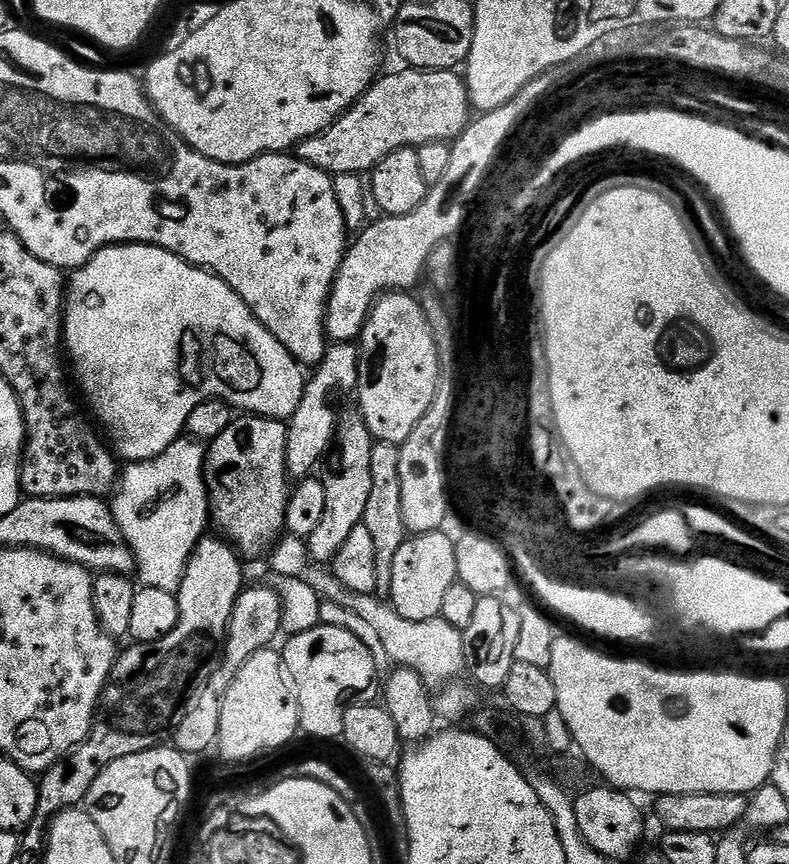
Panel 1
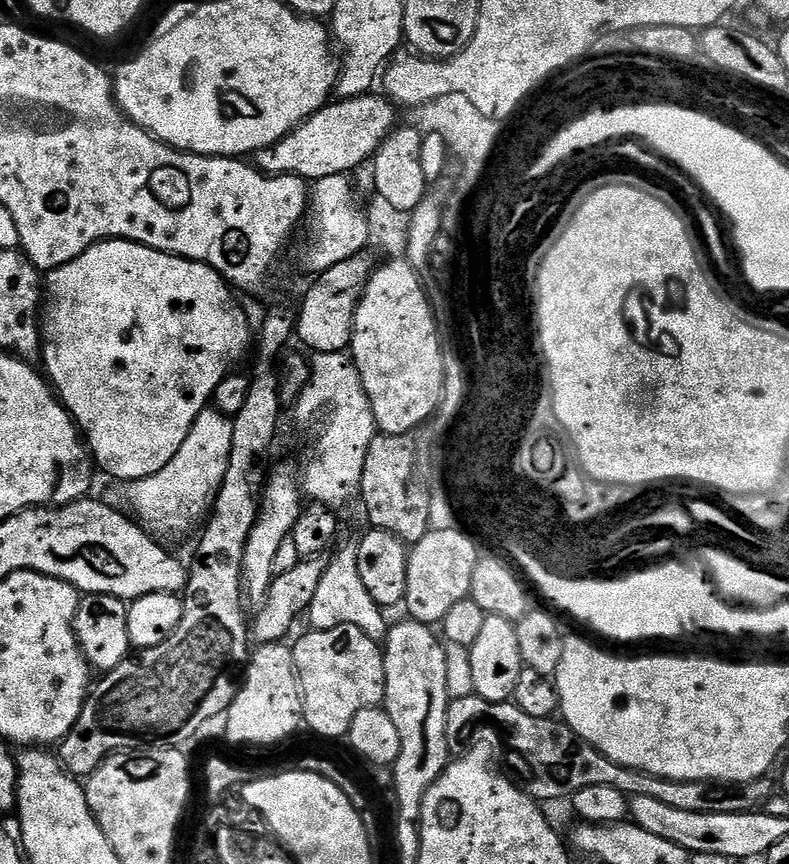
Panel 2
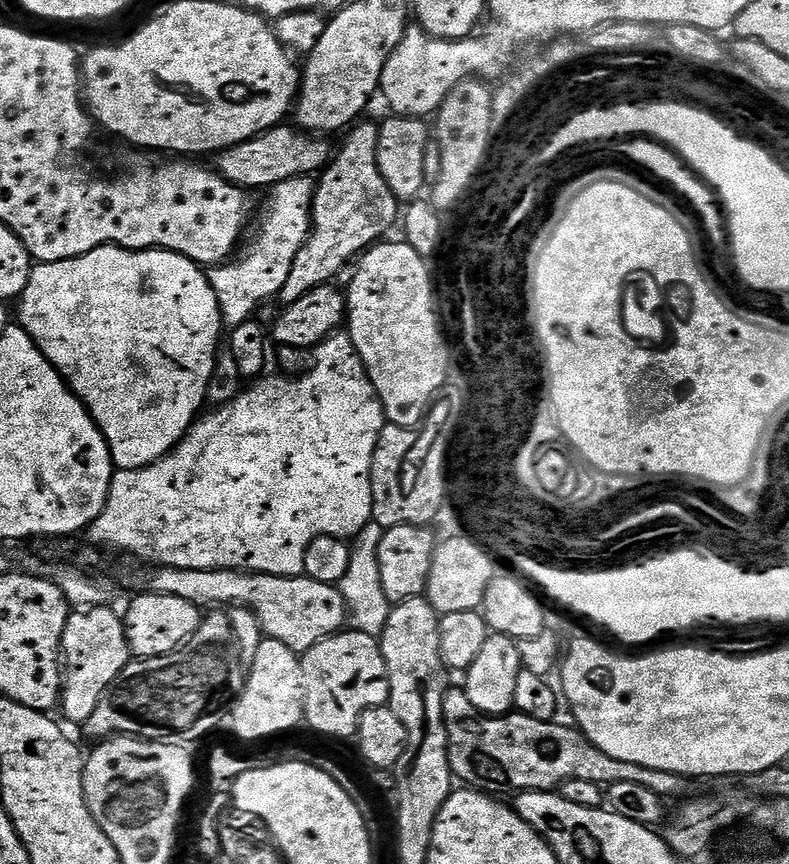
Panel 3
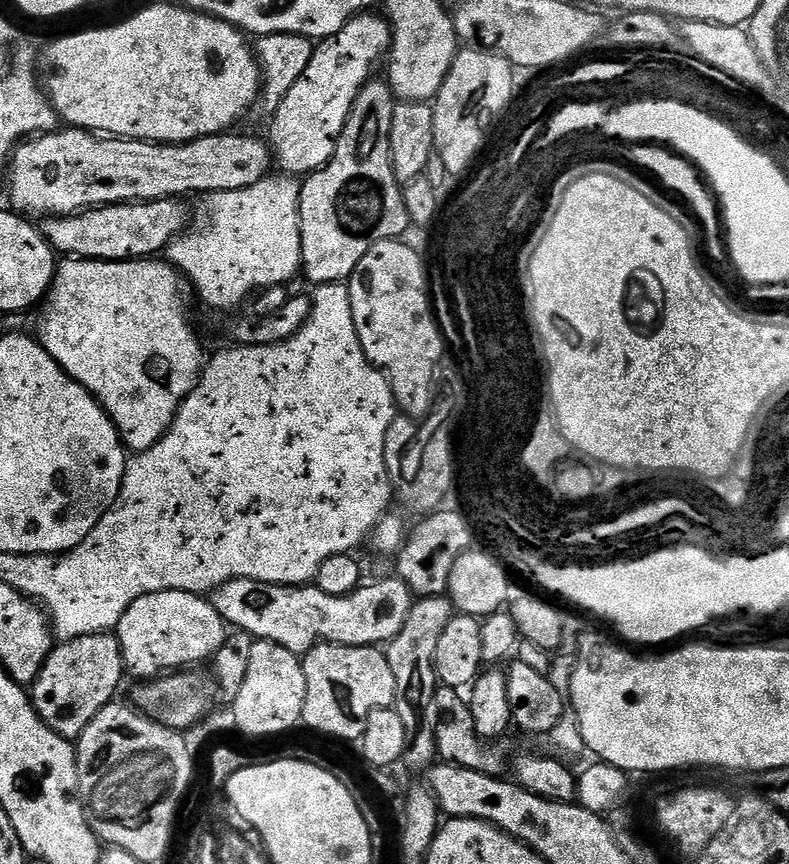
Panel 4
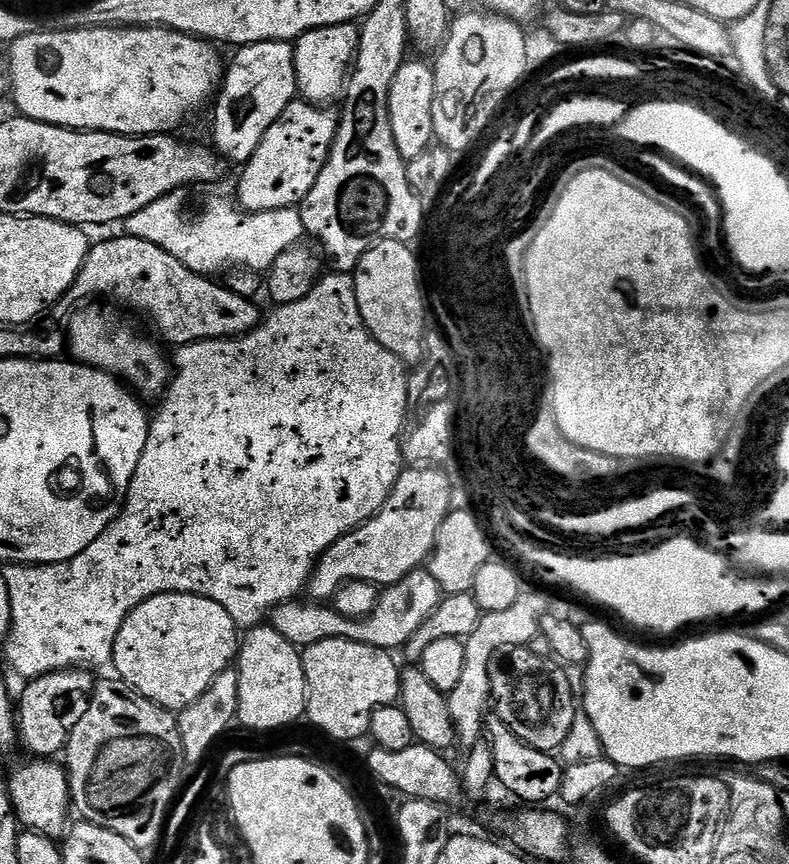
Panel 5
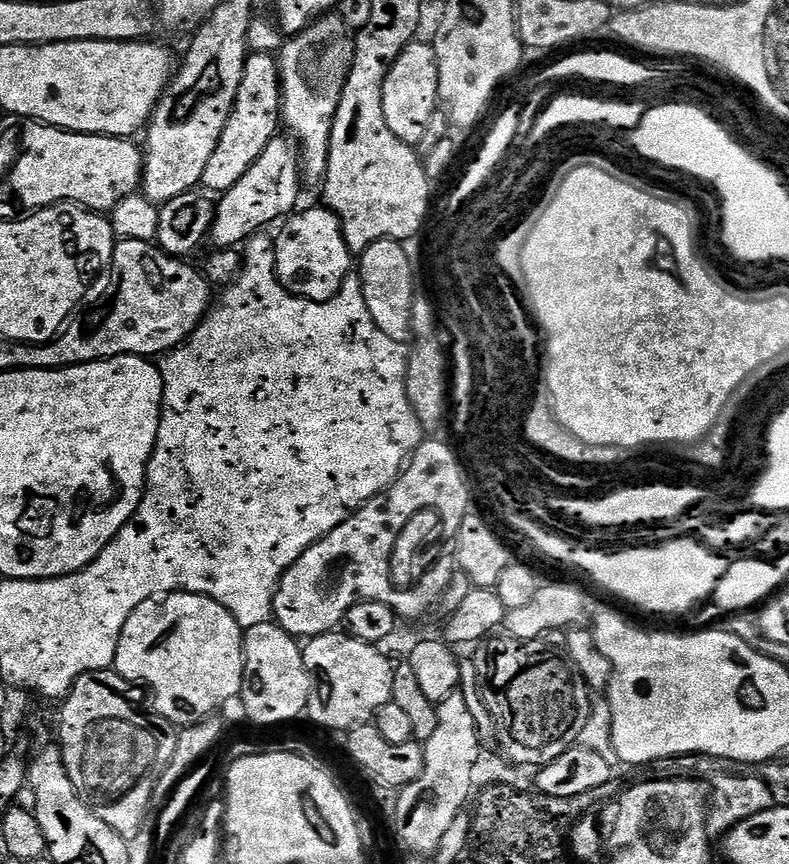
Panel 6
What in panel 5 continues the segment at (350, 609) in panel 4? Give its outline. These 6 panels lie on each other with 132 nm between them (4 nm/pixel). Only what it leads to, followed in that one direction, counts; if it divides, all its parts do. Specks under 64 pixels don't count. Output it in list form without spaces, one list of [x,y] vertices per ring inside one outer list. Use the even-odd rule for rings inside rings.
[[[419,568],[407,575],[406,578],[400,579],[396,584],[387,585],[381,591],[378,602],[374,606],[374,610],[370,610],[370,614],[363,616],[361,620],[351,620],[342,614],[338,614],[336,609],[324,602],[307,602],[303,604],[303,599],[287,600],[285,604],[278,604],[270,613],[270,626],[274,630],[278,630],[278,634],[285,636],[289,642],[297,646],[307,646],[317,644],[323,640],[353,640],[354,642],[362,642],[366,646],[374,646],[375,648],[383,648],[385,650],[403,649],[409,642],[410,638],[417,633],[422,626],[422,622],[426,620],[434,609],[440,604],[442,593],[438,582],[436,582],[426,568]]]

